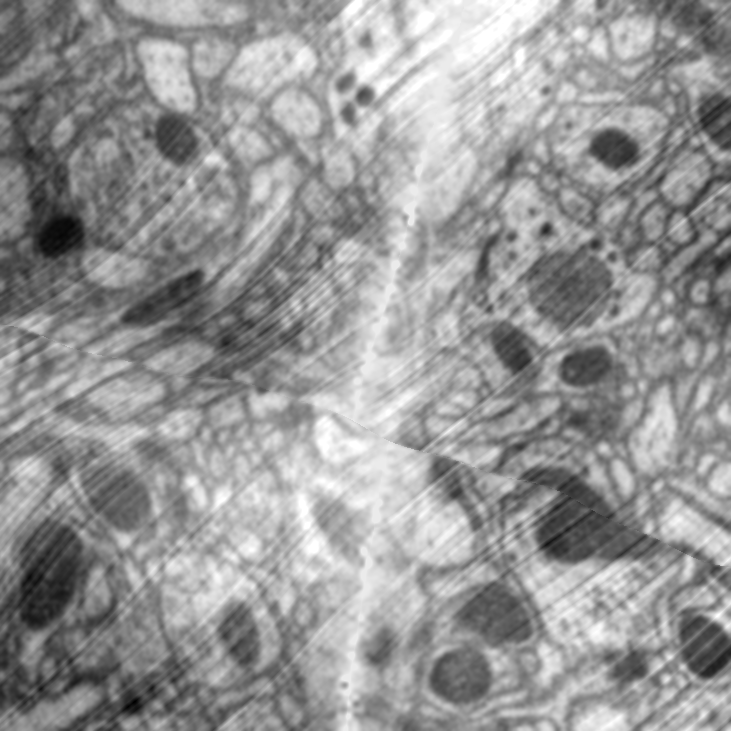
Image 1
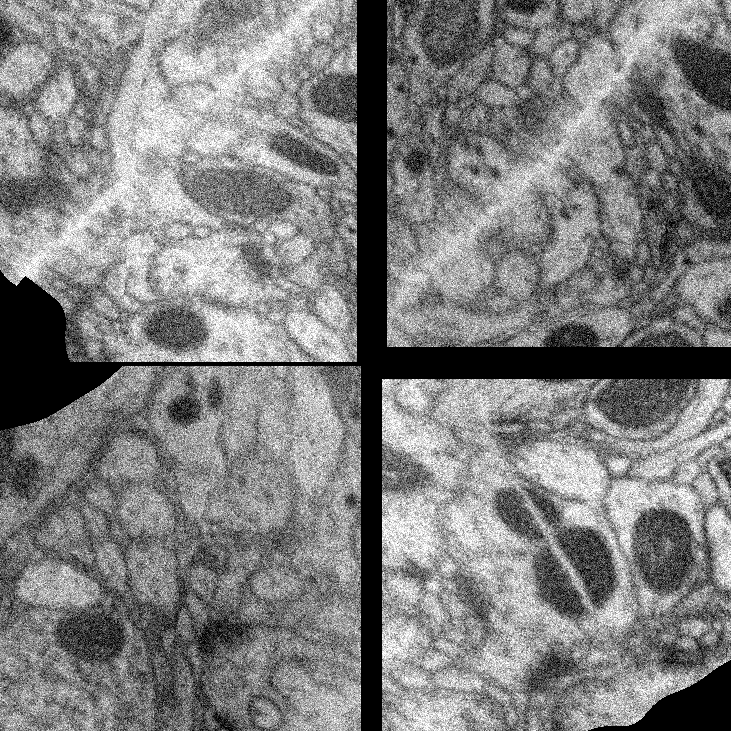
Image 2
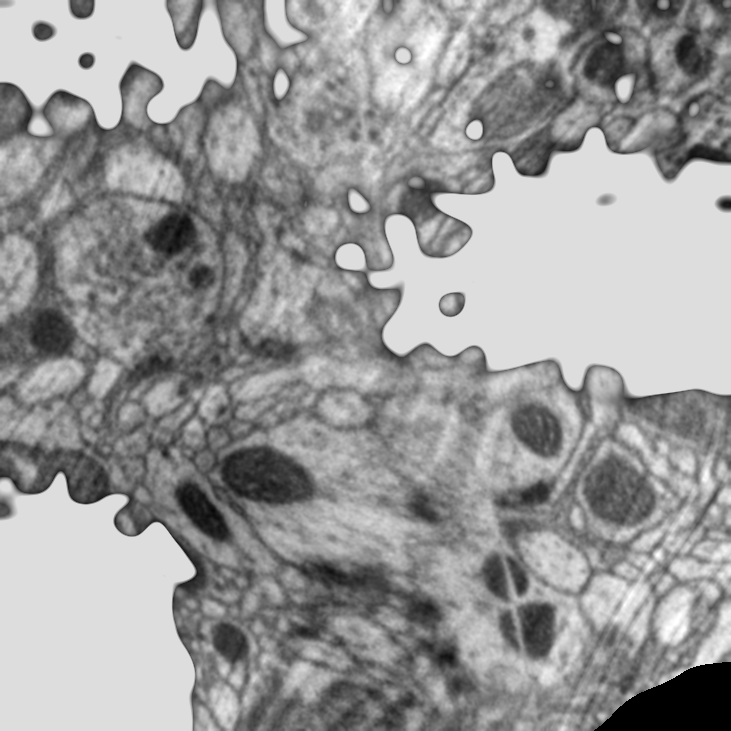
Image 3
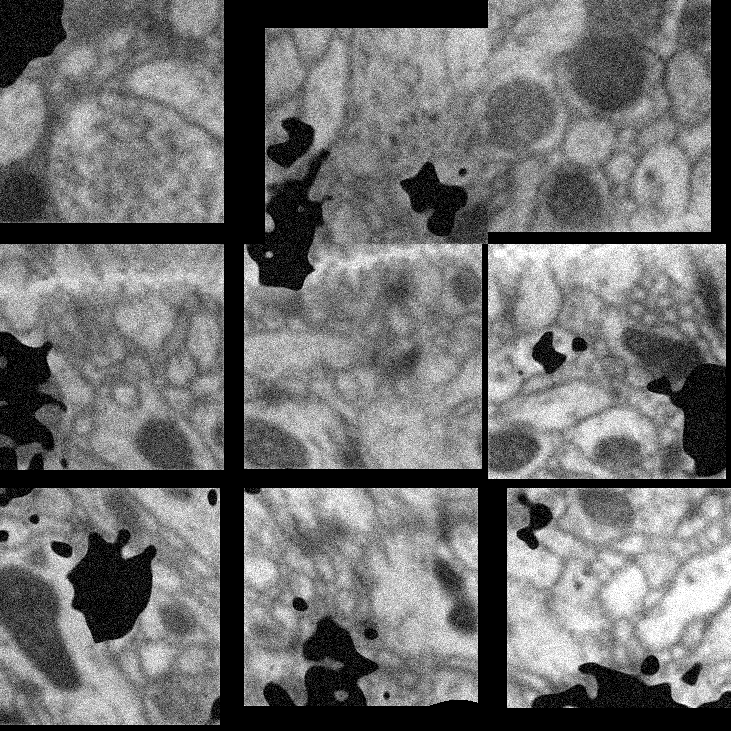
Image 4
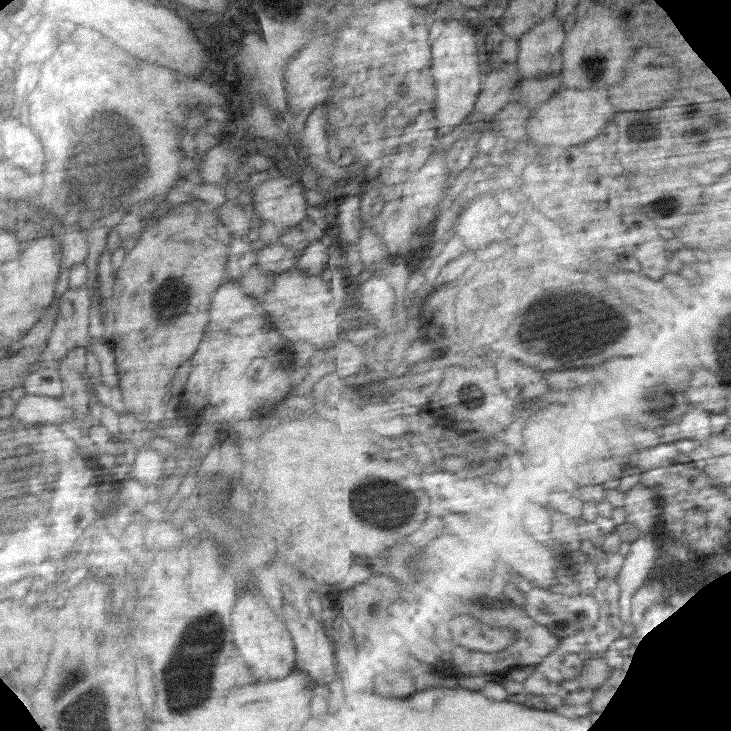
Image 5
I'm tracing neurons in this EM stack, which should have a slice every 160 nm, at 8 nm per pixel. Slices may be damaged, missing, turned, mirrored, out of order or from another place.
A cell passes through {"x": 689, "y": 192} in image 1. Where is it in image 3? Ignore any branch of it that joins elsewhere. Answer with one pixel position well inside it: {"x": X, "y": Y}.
{"x": 613, "y": 66}

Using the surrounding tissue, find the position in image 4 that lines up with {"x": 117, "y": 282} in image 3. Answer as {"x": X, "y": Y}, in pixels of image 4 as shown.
{"x": 101, "y": 174}

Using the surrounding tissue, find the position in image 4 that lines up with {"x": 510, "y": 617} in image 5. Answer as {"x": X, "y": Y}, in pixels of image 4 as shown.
{"x": 673, "y": 438}

